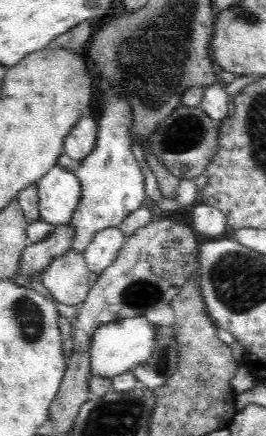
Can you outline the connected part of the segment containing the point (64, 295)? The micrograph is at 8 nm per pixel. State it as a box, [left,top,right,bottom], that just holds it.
[40,249,91,307]

